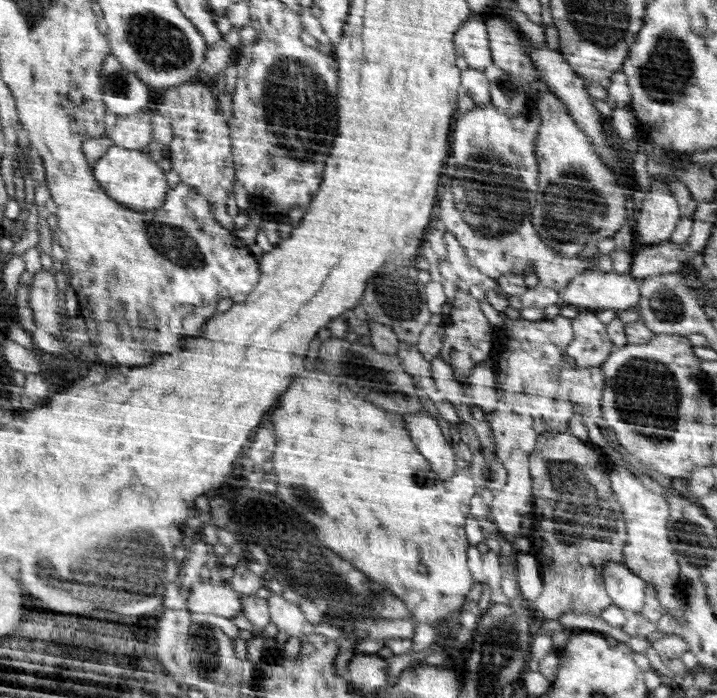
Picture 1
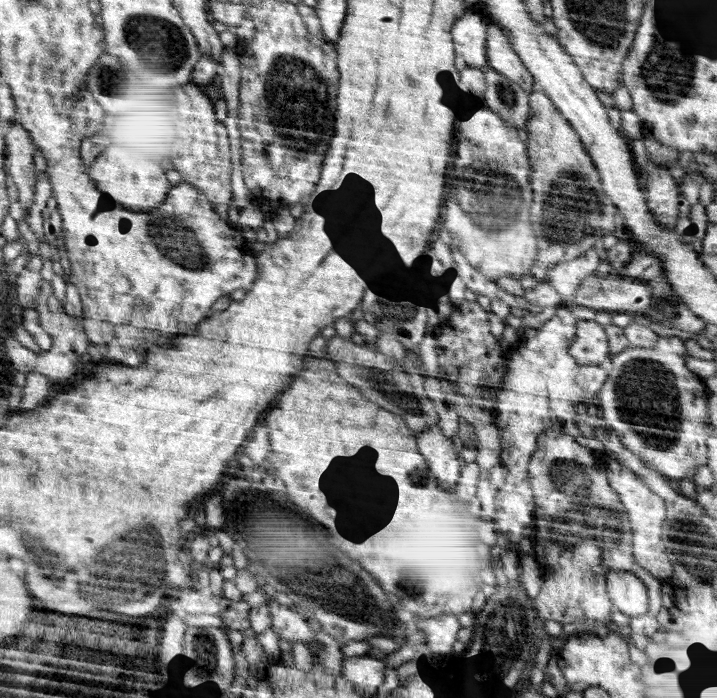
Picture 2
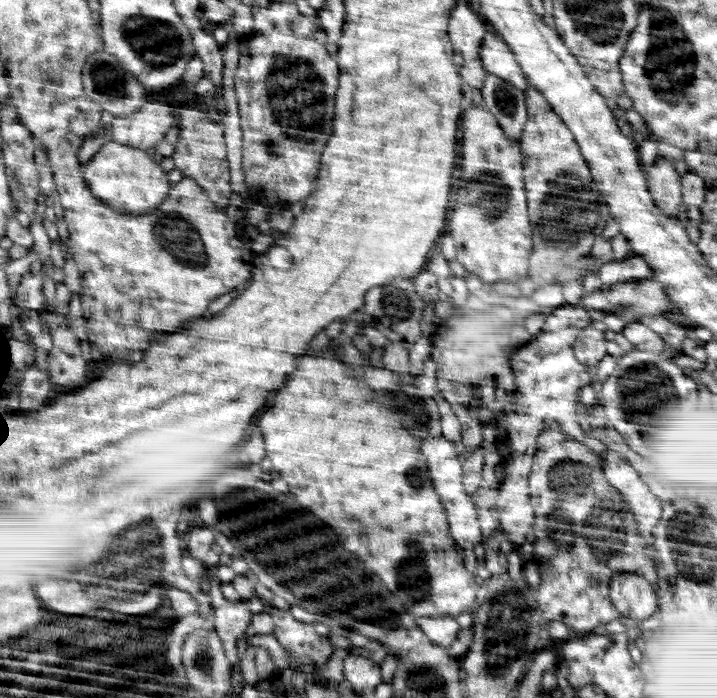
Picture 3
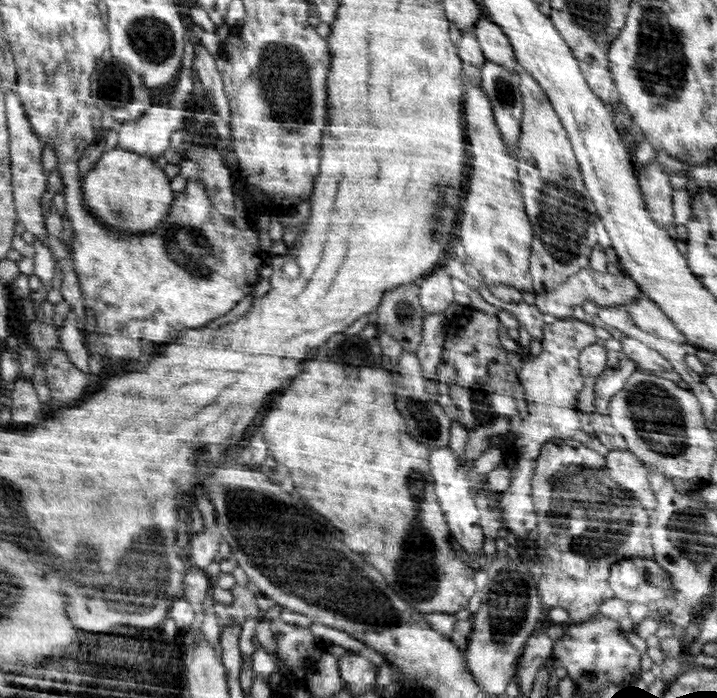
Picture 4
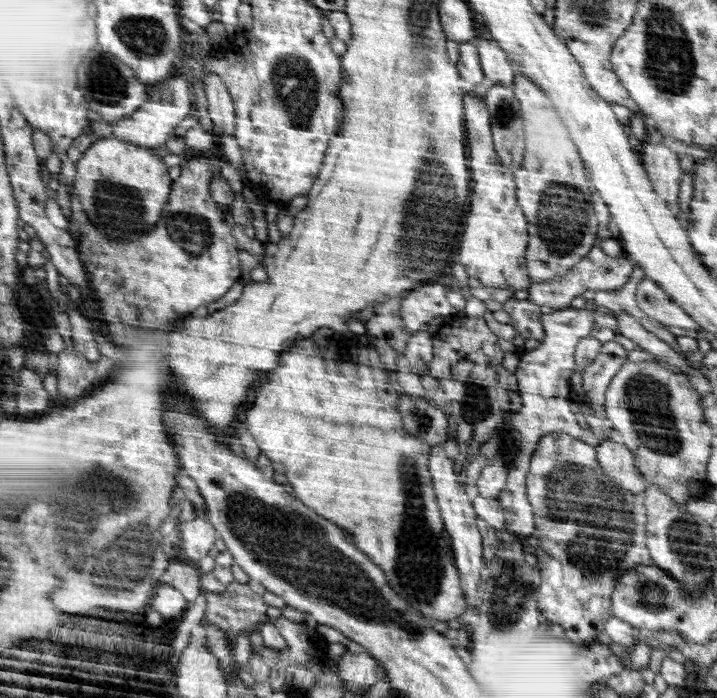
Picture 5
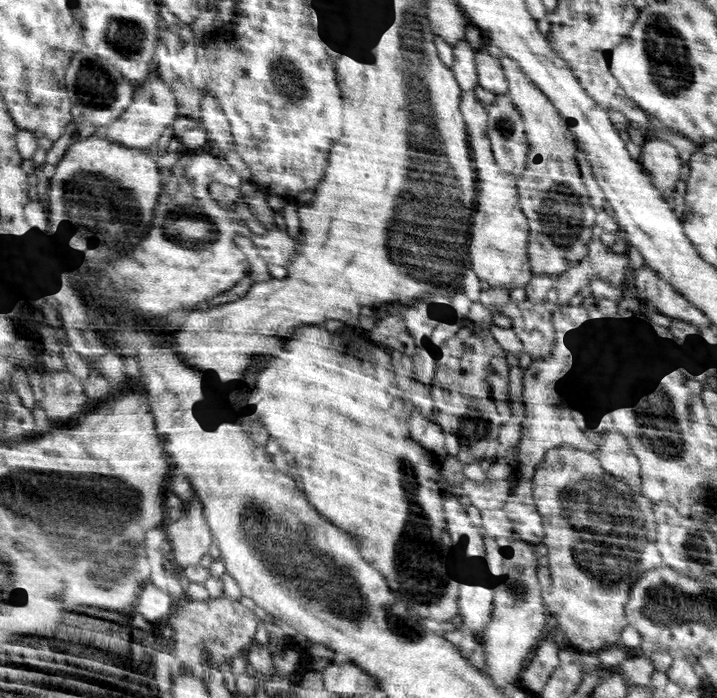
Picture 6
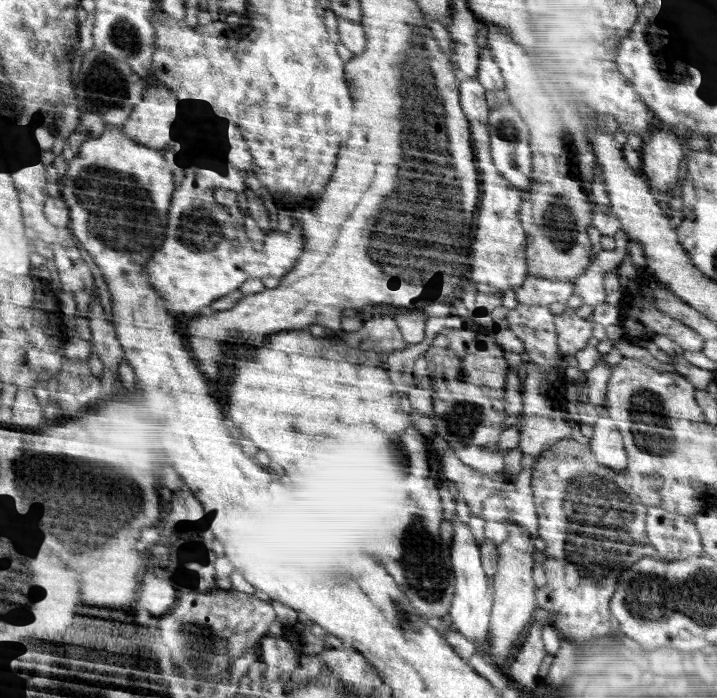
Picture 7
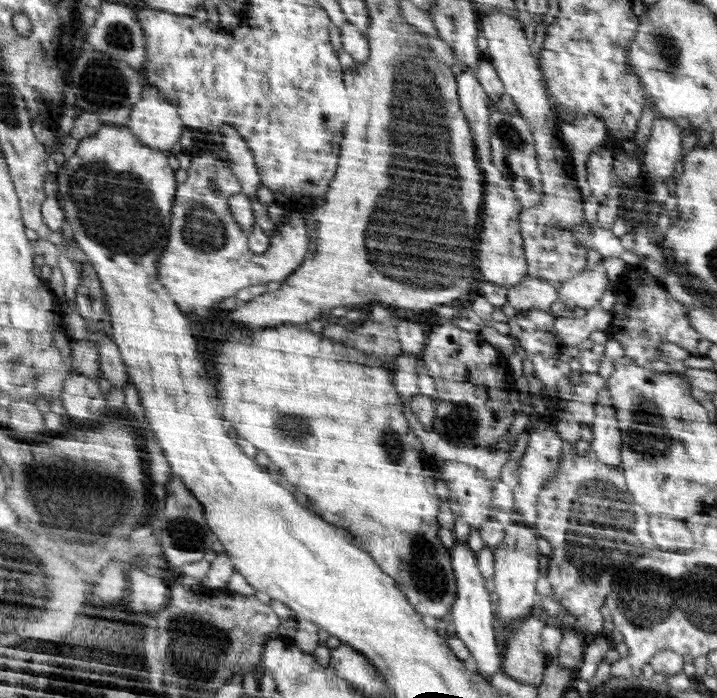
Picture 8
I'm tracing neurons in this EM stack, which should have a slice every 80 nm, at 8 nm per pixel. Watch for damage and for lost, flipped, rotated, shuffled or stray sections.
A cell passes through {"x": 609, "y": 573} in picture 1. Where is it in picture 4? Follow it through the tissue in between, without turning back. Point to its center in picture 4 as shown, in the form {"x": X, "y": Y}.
{"x": 638, "y": 580}

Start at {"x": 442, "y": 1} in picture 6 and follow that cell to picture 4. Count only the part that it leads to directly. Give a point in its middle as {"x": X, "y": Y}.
{"x": 463, "y": 8}

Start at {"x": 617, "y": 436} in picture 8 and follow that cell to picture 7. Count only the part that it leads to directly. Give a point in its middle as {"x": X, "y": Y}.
{"x": 606, "y": 442}

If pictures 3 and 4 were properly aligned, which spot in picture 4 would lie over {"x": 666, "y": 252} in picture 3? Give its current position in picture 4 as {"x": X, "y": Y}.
{"x": 661, "y": 273}

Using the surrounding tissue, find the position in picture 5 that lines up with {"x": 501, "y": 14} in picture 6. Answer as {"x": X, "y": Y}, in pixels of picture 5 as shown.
{"x": 503, "y": 8}

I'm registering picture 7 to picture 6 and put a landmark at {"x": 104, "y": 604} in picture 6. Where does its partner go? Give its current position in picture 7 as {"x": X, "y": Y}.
{"x": 111, "y": 604}

